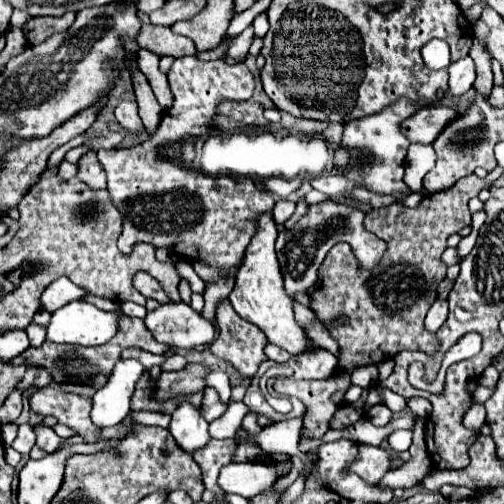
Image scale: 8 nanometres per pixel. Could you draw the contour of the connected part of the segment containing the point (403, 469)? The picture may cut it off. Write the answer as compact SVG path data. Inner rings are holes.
M417 417L415 425L413 425L413 443L409 447L411 461L407 461L401 467L391 469L381 479L381 485L393 487L393 489L397 489L397 487L409 489L409 487L415 487L433 469L433 463L427 455L427 447L425 447L425 441L423 441L423 423L425 423L425 419Z

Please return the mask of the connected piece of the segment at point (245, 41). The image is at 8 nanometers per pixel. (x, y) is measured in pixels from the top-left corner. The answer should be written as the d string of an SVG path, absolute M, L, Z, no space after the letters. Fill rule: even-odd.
M249 25L243 33L239 33L237 37L231 37L231 39L227 41L227 51L225 51L225 55L243 61L245 55L247 55L247 51L249 51L249 45L251 45L253 37L254 30L253 27Z

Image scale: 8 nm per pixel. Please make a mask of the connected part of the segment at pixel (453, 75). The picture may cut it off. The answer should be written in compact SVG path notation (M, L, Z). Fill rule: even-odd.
M469 55L459 59L459 63L451 63L448 71L449 95L461 95L471 89L473 81L475 81L475 63Z

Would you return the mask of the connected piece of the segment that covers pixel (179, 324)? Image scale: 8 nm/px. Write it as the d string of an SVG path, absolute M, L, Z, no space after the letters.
M185 303L159 305L153 313L147 313L145 325L149 327L149 331L153 333L153 337L159 343L165 343L165 345L175 347L175 349L195 349L197 345L211 343L215 339L215 335L217 335L217 327L213 325L213 321L205 319L201 313L197 313L195 309L191 309Z

